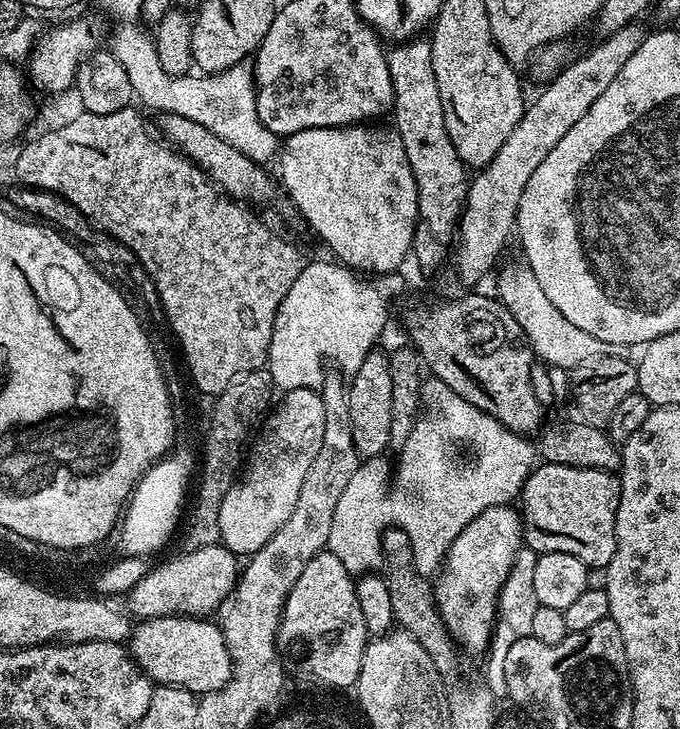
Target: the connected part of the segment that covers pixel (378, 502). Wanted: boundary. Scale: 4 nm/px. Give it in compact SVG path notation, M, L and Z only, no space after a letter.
M357 478L346 482L334 509L334 518L330 521L330 538L327 551L333 552L353 574L368 574L377 571L383 565L381 538L383 531L393 527L392 496L384 480L363 480Z

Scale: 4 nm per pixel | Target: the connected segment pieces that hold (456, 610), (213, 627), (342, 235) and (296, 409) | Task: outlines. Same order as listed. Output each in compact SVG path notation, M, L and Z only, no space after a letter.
M506 503L482 510L482 514L478 514L478 518L454 538L445 554L444 563L434 580L436 608L448 627L448 633L465 653L487 653L498 616L500 588L506 582L506 574L510 574L510 566L521 546L519 511L511 503Z
M159 616L153 620L140 620L132 629L126 647L132 654L134 663L152 679L153 685L170 688L185 688L193 694L203 694L222 690L232 681L232 659L226 650L224 635L219 623L208 618L194 616Z
M349 124L347 128L311 128L287 137L278 152L280 180L293 206L300 208L305 222L328 243L337 261L364 274L392 274L399 269L396 267L403 262L404 255L412 252L418 190L402 138L391 127L372 127L376 126Z
M294 389L279 397L278 403L267 413L258 435L251 441L246 463L237 481L232 484L222 500L219 511L219 532L224 547L237 556L252 555L282 528L284 522L289 520L290 513L298 500L299 491L302 490L302 482L306 479L306 473L310 471L314 458L318 458L318 450L322 450L322 433L325 430L326 409L322 406L322 398L317 389Z

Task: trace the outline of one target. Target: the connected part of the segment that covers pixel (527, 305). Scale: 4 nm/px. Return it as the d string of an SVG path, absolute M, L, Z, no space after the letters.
M527 263L508 264L504 269L499 269L500 277L496 280L495 295L501 304L514 314L514 322L522 326L524 338L532 348L537 361L545 360L544 364L554 367L570 370L578 366L578 362L587 362L590 358L605 356L606 358L622 358L628 360L631 364L640 364L642 354L646 354L646 344L634 342L633 344L615 344L614 342L602 342L593 336L585 336L574 322L566 322L562 318L558 306L546 298L542 286L538 286L538 278L534 278L532 271L528 269Z

